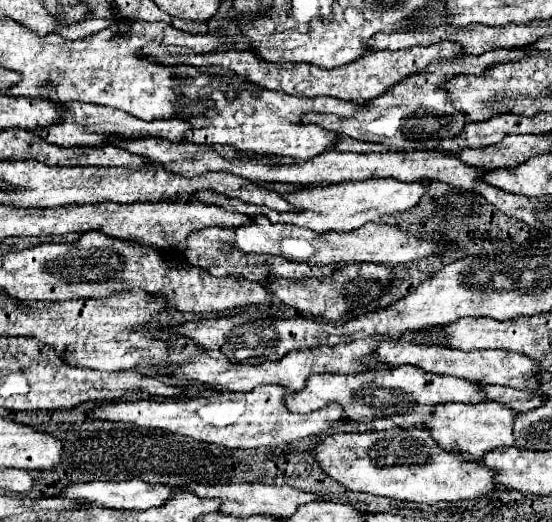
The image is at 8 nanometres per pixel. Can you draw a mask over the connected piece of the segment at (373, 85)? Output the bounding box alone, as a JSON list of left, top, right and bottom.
[139,41,463,103]

